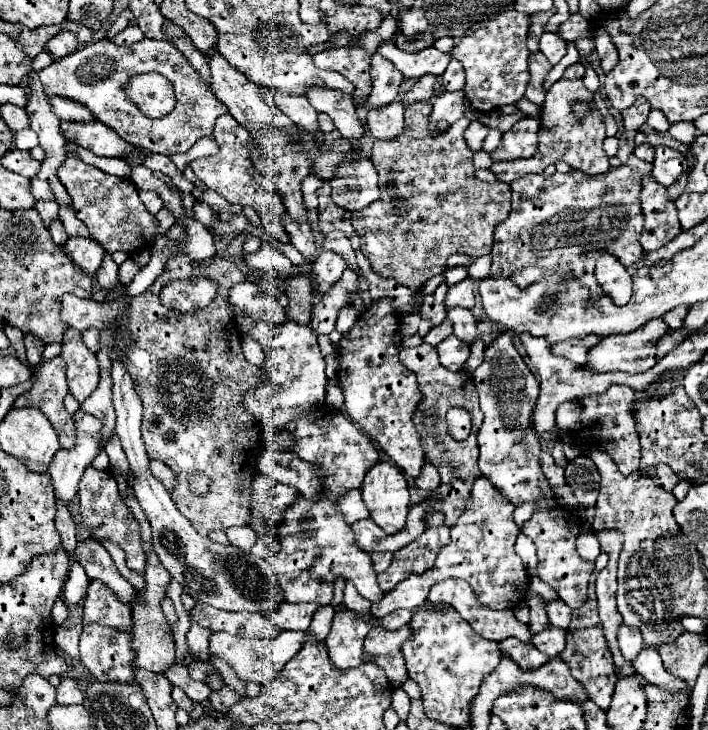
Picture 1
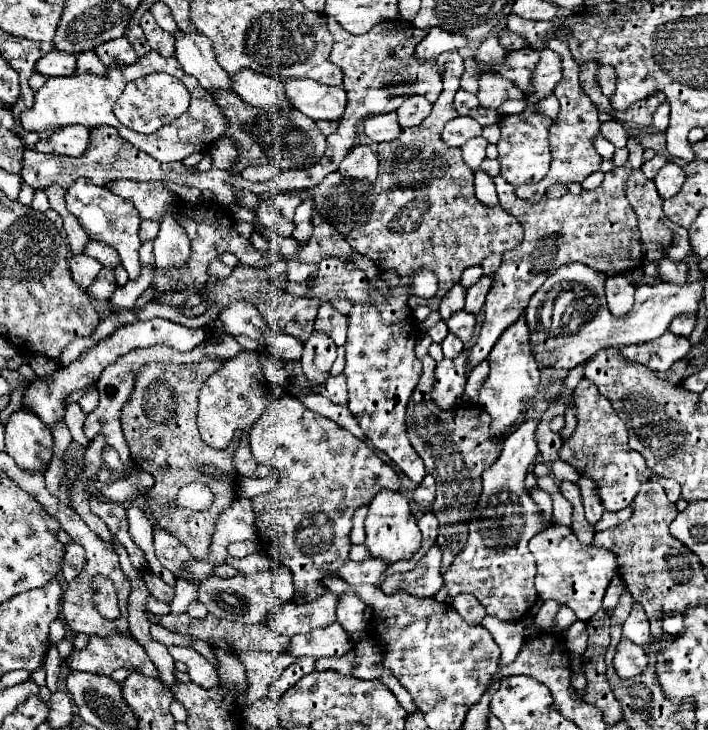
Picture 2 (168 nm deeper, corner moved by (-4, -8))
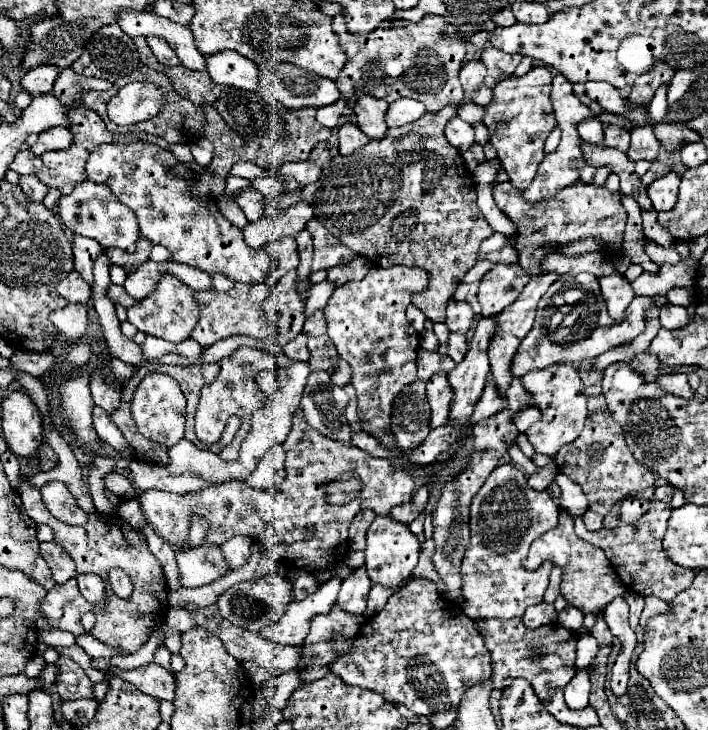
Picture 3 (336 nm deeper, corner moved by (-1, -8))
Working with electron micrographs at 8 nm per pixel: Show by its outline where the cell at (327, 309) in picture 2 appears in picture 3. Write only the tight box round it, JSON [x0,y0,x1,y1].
[308,335,338,375]

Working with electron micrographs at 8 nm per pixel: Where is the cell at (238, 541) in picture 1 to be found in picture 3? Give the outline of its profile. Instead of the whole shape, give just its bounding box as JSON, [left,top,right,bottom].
[220,537,250,569]

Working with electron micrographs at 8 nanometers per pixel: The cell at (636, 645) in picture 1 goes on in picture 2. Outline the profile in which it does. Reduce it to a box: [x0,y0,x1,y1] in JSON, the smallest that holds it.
[623,603,653,647]

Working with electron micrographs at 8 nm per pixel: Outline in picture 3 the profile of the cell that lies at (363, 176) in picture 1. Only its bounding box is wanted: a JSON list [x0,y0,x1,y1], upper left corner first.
[338,121,370,155]

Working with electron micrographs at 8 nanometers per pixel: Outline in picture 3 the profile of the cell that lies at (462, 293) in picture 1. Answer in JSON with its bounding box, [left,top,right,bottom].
[478,265,530,317]

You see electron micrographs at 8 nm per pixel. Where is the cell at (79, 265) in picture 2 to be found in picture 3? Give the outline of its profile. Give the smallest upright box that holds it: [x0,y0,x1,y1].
[56,271,92,303]

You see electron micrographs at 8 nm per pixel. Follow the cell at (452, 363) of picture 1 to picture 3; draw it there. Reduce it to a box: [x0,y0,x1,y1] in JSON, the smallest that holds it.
[426,373,454,429]

